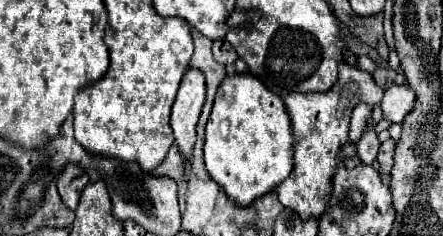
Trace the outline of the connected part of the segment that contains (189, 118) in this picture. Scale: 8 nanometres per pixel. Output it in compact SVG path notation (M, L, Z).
M188 68L186 74L182 76L170 120L176 144L184 160L190 158L192 146L196 142L196 122L204 104L204 92L206 92L204 74L196 68Z

